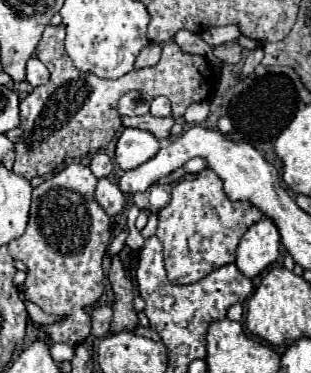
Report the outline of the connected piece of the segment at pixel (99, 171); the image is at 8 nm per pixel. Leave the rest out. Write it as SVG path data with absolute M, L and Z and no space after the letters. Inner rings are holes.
M97 153L97 155L93 155L93 159L91 159L91 173L95 175L95 177L107 177L109 173L111 173L111 169L113 169L113 163L111 163L111 159L105 155L105 153Z

